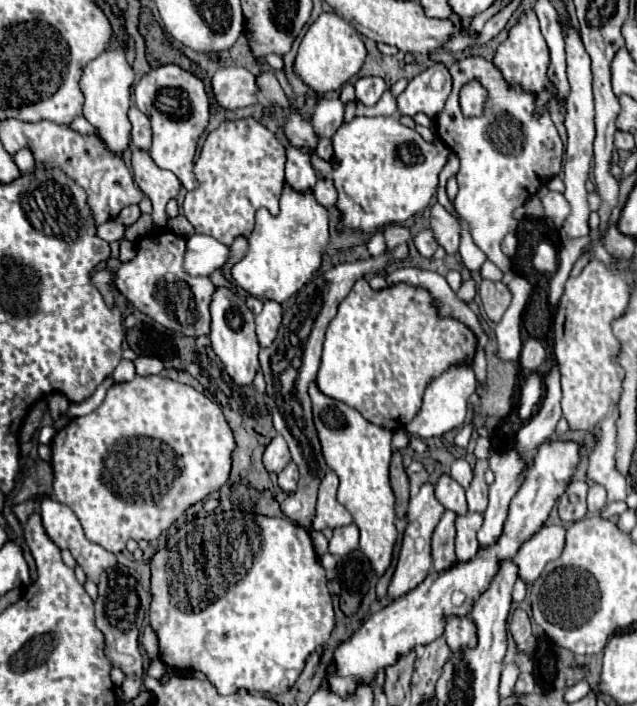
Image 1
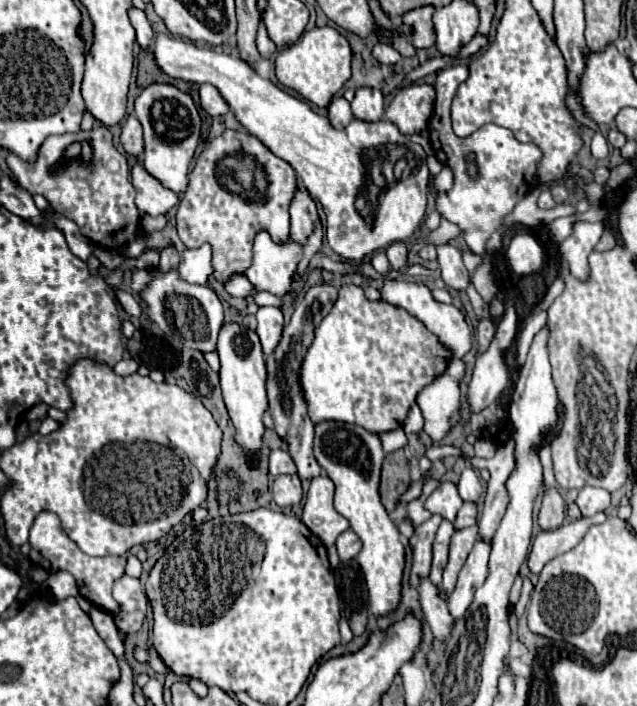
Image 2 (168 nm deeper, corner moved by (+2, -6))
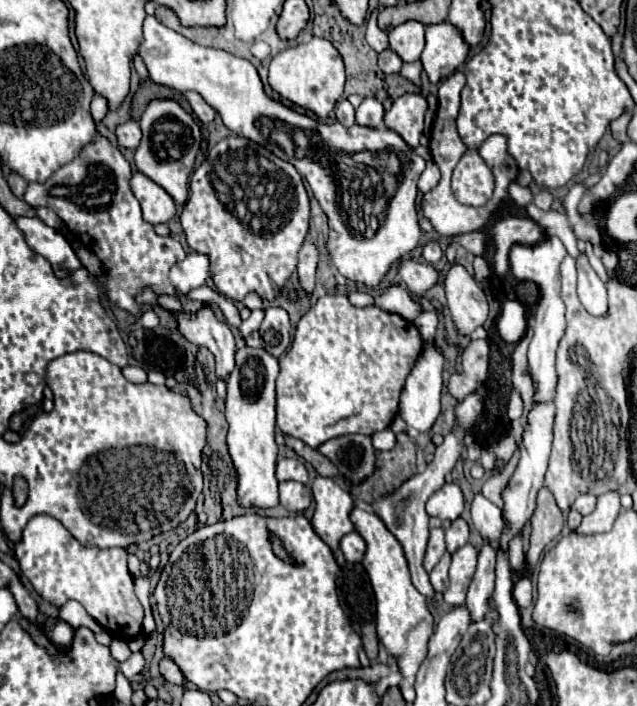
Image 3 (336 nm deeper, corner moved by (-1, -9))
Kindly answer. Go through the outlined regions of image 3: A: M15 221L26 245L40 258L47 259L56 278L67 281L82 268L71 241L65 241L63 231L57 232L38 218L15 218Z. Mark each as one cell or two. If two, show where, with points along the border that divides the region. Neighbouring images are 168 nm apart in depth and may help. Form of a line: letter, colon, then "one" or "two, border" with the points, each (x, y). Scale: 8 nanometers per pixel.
A: one

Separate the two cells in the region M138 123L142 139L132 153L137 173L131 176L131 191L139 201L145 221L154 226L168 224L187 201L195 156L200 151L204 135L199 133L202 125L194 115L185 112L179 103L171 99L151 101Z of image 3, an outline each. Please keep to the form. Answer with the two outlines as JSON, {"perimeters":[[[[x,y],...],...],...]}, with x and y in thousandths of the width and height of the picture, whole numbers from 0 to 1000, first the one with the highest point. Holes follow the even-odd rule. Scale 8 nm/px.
{"perimeters":[[[[268,140],[242,142],[231,147],[217,171],[223,187],[218,208],[209,214],[209,229],[215,244],[234,251],[268,276],[279,295],[289,292],[298,269],[298,249],[305,245],[306,221],[314,214],[312,205],[320,188],[312,188],[309,167],[290,159],[281,146]]],[[[221,244],[209,245],[204,265],[218,285],[223,307],[237,319],[264,317],[279,305],[279,293],[268,276]]]]}

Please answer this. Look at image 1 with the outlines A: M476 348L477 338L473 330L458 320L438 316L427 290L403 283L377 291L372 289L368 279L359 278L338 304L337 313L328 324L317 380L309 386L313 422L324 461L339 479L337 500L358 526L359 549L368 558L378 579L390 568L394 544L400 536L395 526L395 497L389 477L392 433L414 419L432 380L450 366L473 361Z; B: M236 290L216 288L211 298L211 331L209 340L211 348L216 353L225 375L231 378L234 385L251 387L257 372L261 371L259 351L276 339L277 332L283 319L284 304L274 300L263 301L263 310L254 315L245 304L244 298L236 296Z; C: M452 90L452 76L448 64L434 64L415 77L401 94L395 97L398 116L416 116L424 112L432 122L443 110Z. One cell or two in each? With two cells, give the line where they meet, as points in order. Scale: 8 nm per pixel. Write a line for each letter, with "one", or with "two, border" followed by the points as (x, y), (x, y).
A: two, border (316, 382), (316, 386), (328, 397), (354, 407), (369, 421), (392, 431)
B: two, border (255, 315), (255, 334), (257, 342), (261, 346)
C: one

